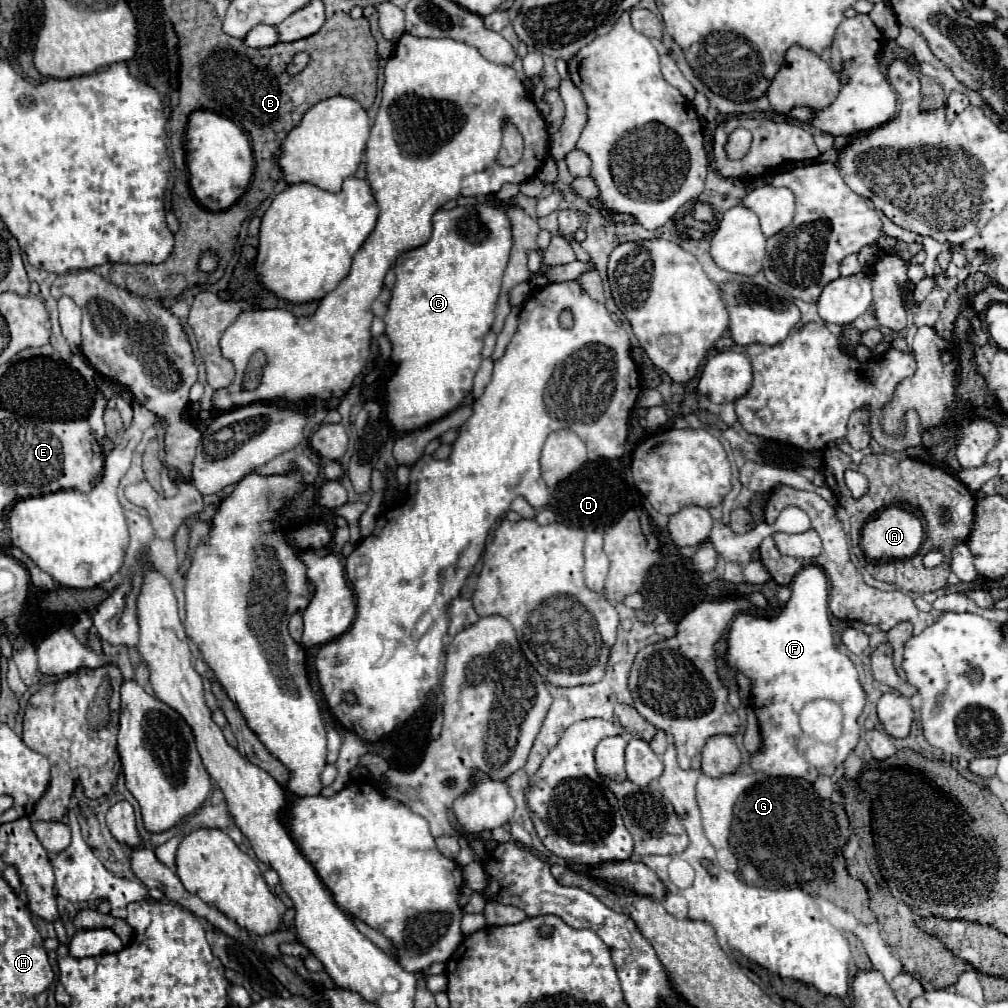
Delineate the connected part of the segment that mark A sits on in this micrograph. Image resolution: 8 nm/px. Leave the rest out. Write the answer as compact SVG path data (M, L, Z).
M895 504L895 506L887 506L887 508L879 510L877 516L867 520L867 524L863 526L861 548L863 548L865 556L869 560L875 560L875 562L879 562L879 560L903 560L903 558L913 556L919 550L923 536L925 536L925 532L923 532L921 518L913 510Z

